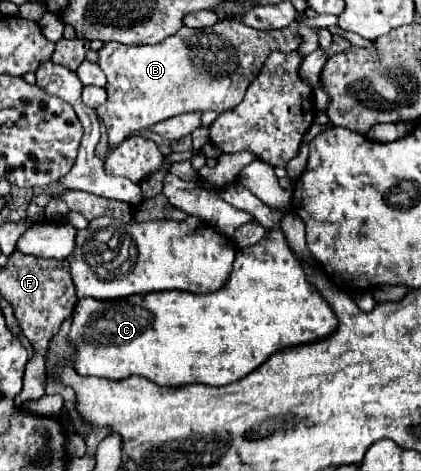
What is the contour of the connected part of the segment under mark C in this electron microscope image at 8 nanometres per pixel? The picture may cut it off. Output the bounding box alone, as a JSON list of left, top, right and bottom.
[70,183,338,385]

